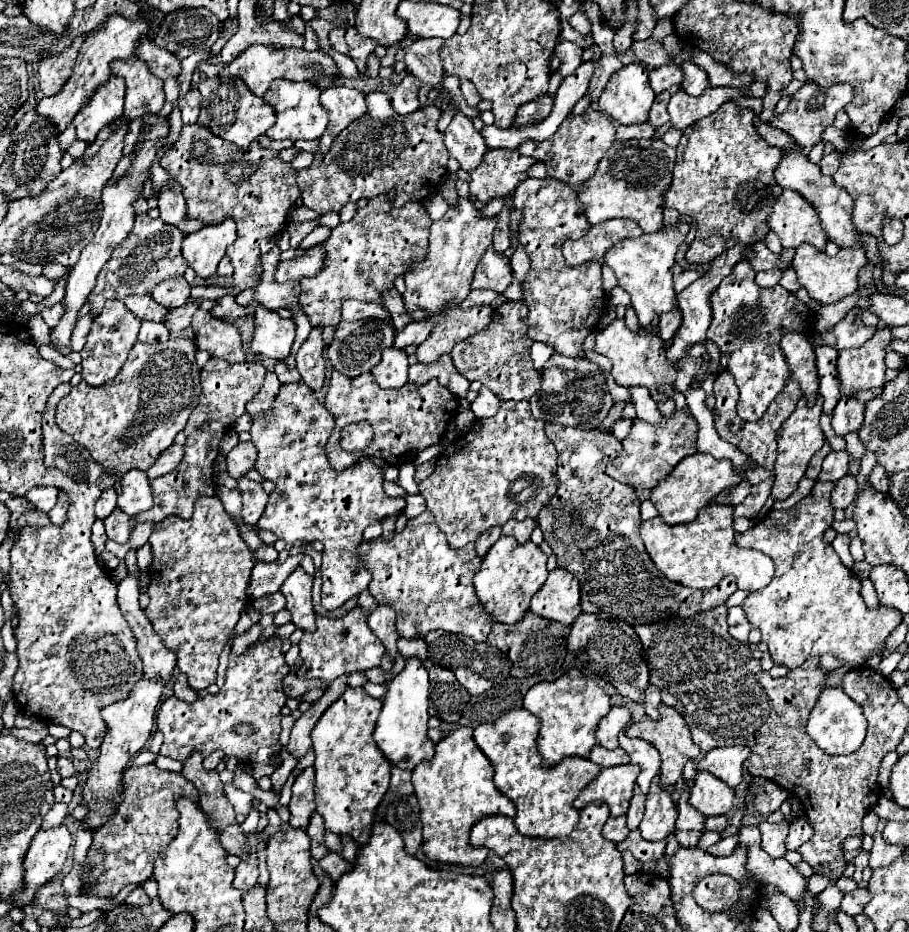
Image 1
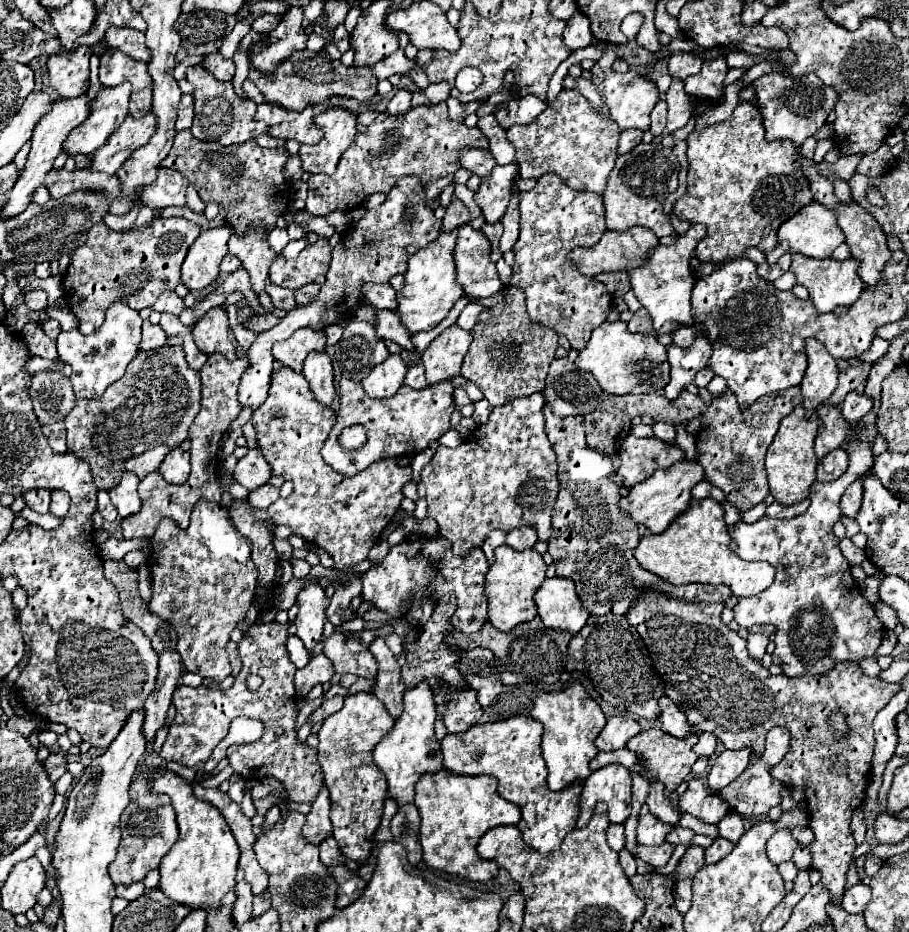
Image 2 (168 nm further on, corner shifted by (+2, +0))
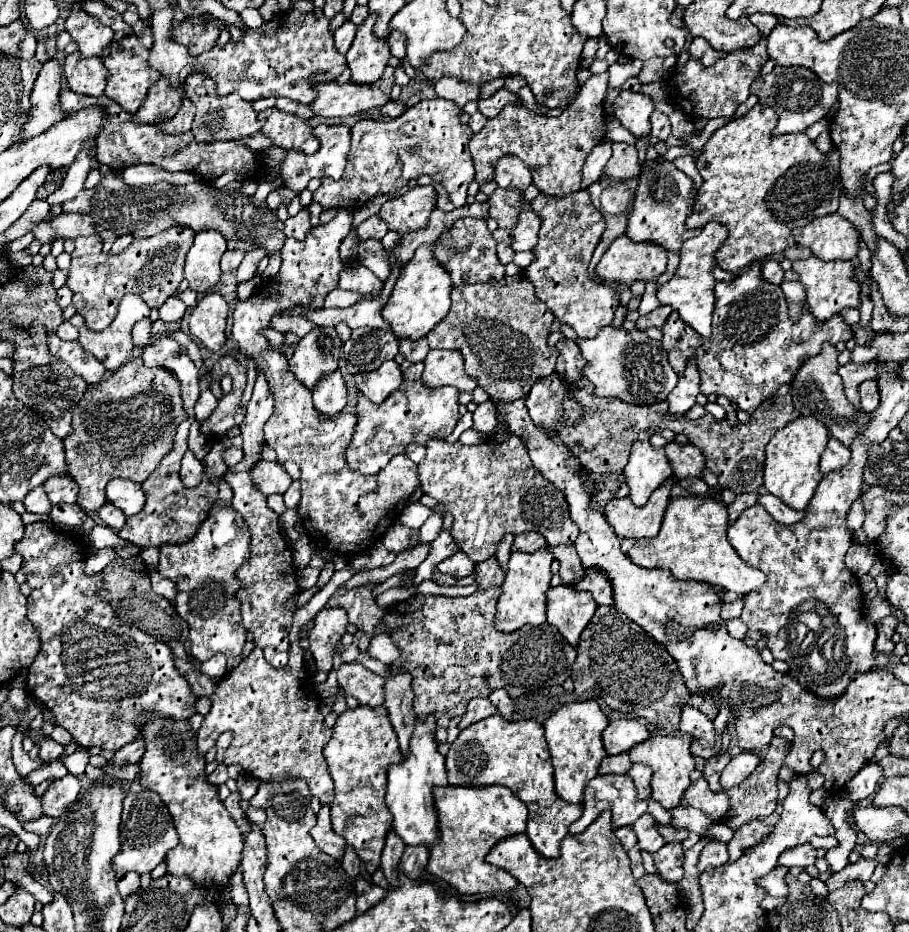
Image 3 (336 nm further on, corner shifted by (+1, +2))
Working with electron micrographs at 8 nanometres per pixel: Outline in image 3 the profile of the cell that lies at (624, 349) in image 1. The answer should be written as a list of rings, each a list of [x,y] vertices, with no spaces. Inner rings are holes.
[[[608,325],[592,339],[578,339],[576,345],[580,347],[582,357],[590,363],[584,373],[592,381],[598,397],[616,397],[634,405],[650,405],[666,399],[676,387],[678,375],[668,363],[666,349],[660,341],[652,341],[640,329],[626,331]]]

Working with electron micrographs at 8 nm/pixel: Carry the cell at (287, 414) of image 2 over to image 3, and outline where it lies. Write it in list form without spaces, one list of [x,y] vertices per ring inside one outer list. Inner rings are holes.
[[[338,209],[330,223],[310,229],[304,241],[286,239],[280,251],[282,267],[278,275],[258,287],[250,299],[238,299],[232,325],[232,337],[236,345],[244,355],[256,361],[258,369],[262,369],[266,375],[270,391],[274,393],[274,413],[264,425],[264,439],[276,451],[278,463],[292,461],[302,469],[302,499],[298,503],[298,515],[304,531],[314,545],[320,545],[320,549],[346,557],[366,553],[376,541],[382,539],[386,529],[398,521],[408,497],[420,483],[416,465],[403,453],[392,458],[383,470],[374,475],[350,473],[342,461],[342,453],[354,433],[354,413],[338,413],[336,425],[332,417],[322,415],[312,403],[310,389],[302,385],[288,367],[288,357],[300,337],[284,335],[286,341],[282,351],[274,351],[268,339],[260,335],[260,329],[268,327],[272,315],[294,305],[308,305],[314,309],[322,307],[324,297],[336,289],[338,273],[344,267],[338,247],[350,229],[352,213]]]

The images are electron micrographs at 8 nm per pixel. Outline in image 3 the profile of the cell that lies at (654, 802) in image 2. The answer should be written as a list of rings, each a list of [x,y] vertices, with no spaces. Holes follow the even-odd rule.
[[[678,805],[678,807],[670,809],[668,813],[670,813],[670,817],[672,817],[670,825],[672,825],[674,829],[684,827],[684,829],[694,831],[694,833],[698,833],[698,835],[704,835],[706,829],[714,823],[714,821],[710,821],[710,817],[706,817],[700,809],[694,809],[694,807],[682,807],[682,805]]]

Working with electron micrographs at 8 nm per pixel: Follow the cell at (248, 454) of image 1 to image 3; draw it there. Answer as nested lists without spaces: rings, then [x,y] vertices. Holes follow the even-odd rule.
[[[258,461],[258,463],[254,463],[250,467],[250,479],[256,485],[256,489],[260,489],[264,495],[284,493],[292,483],[290,475],[276,461]]]

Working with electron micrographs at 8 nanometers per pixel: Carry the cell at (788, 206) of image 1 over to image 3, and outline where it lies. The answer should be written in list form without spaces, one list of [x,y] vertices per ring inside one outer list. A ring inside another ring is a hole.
[[[838,213],[818,217],[804,227],[792,229],[792,235],[798,245],[810,247],[812,255],[822,261],[856,257],[858,233],[854,225]]]

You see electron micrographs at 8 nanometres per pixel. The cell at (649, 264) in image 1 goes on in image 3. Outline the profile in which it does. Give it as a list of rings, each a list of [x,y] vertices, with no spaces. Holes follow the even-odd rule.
[[[706,223],[700,231],[698,237],[692,237],[682,243],[680,249],[680,265],[676,273],[672,275],[670,281],[656,285],[656,297],[662,305],[670,305],[676,309],[682,317],[684,323],[688,323],[694,331],[698,331],[702,337],[710,337],[712,333],[712,309],[714,309],[714,283],[716,279],[712,277],[712,267],[716,265],[714,261],[714,251],[718,245],[726,239],[726,227],[720,223]]]

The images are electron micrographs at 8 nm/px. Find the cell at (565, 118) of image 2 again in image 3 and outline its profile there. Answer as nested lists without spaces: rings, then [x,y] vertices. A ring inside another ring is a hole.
[[[608,73],[592,75],[576,93],[576,99],[558,115],[544,117],[520,105],[506,105],[498,117],[488,119],[480,133],[470,139],[470,155],[476,167],[476,181],[484,183],[492,177],[492,165],[498,157],[510,153],[522,159],[532,173],[532,181],[544,195],[564,197],[580,191],[582,165],[590,151],[606,139],[606,123],[602,101],[608,89]]]

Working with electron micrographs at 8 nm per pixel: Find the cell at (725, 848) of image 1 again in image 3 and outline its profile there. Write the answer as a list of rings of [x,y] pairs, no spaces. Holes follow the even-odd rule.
[[[710,841],[704,845],[702,853],[700,853],[700,861],[698,861],[698,869],[710,869],[710,867],[718,867],[728,863],[728,845],[720,843],[720,841]]]

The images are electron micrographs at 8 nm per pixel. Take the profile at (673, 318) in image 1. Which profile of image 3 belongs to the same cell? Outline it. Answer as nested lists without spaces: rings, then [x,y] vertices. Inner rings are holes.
[[[660,305],[660,307],[654,309],[652,313],[648,313],[648,315],[644,315],[644,317],[638,317],[636,329],[640,329],[640,331],[646,331],[646,329],[650,329],[650,327],[662,329],[662,325],[664,325],[666,319],[670,317],[670,313],[672,313],[670,305]]]

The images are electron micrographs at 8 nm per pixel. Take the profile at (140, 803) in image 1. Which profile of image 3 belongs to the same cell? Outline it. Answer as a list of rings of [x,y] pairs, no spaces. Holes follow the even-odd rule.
[[[138,791],[128,793],[124,799],[124,811],[122,811],[122,823],[120,823],[120,851],[112,859],[112,869],[116,873],[134,871],[138,875],[150,873],[158,863],[162,863],[170,849],[178,845],[178,833],[174,829],[172,815],[158,793],[154,791]]]

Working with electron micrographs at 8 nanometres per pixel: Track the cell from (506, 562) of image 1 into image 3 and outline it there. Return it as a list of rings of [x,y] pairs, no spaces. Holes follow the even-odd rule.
[[[538,549],[534,553],[512,551],[510,563],[506,571],[506,579],[502,583],[502,595],[498,599],[498,611],[494,625],[498,631],[516,631],[522,625],[540,625],[546,621],[546,591],[550,587],[550,563],[552,553],[548,549]]]

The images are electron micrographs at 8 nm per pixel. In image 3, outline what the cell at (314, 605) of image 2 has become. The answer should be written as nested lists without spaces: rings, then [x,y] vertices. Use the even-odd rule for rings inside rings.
[[[324,607],[314,615],[312,623],[314,625],[308,633],[308,649],[312,651],[318,669],[328,673],[332,669],[332,649],[344,635],[348,617],[342,607]]]

